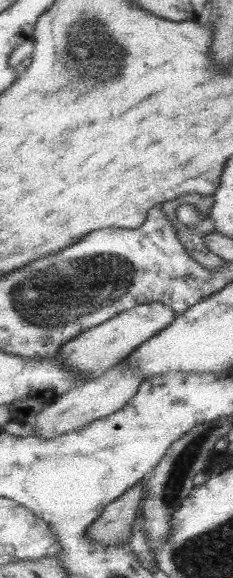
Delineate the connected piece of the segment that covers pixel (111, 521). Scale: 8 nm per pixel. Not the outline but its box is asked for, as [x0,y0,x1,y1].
[87,477,148,545]

